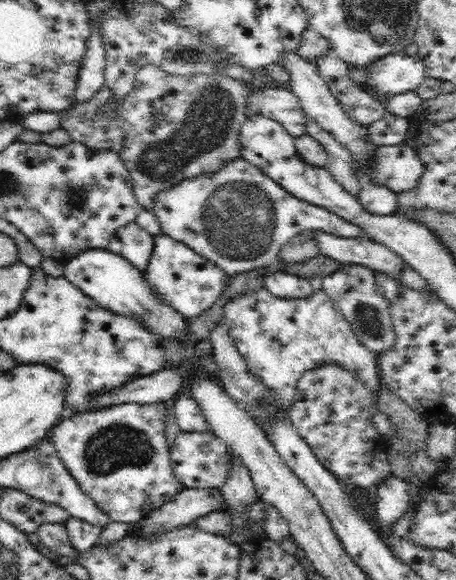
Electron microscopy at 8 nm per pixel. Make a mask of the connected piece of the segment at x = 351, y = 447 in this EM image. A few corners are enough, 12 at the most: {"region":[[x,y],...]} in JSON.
{"region":[[333,362],[304,371],[288,415],[346,490],[393,476],[376,400]]}

